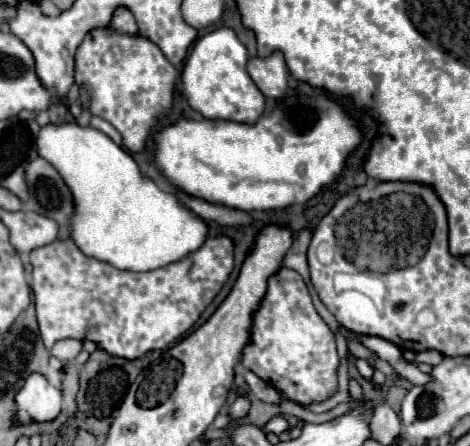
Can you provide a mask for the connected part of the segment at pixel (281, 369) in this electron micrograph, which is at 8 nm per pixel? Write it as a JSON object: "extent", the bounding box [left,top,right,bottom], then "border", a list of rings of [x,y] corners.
{"extent":[242,267,338,407],"border":[[[282,267],[268,281],[268,293],[254,313],[252,341],[242,353],[242,367],[282,391],[282,397],[302,407],[322,403],[338,391],[336,337],[316,313],[302,277]]]}

